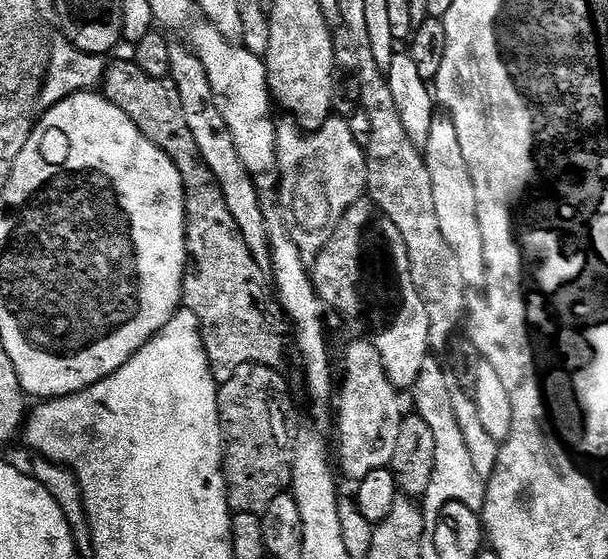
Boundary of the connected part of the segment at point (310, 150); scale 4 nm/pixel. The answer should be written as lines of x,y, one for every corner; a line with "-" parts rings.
332,116
320,130
306,131
294,120
280,121
275,127
277,147
277,195
279,194
278,213
287,225
287,232
304,256
314,256
322,252
323,246
331,239
331,232
341,220
343,213
353,203
364,197
367,188
367,155
364,147
353,140
349,132
347,118

